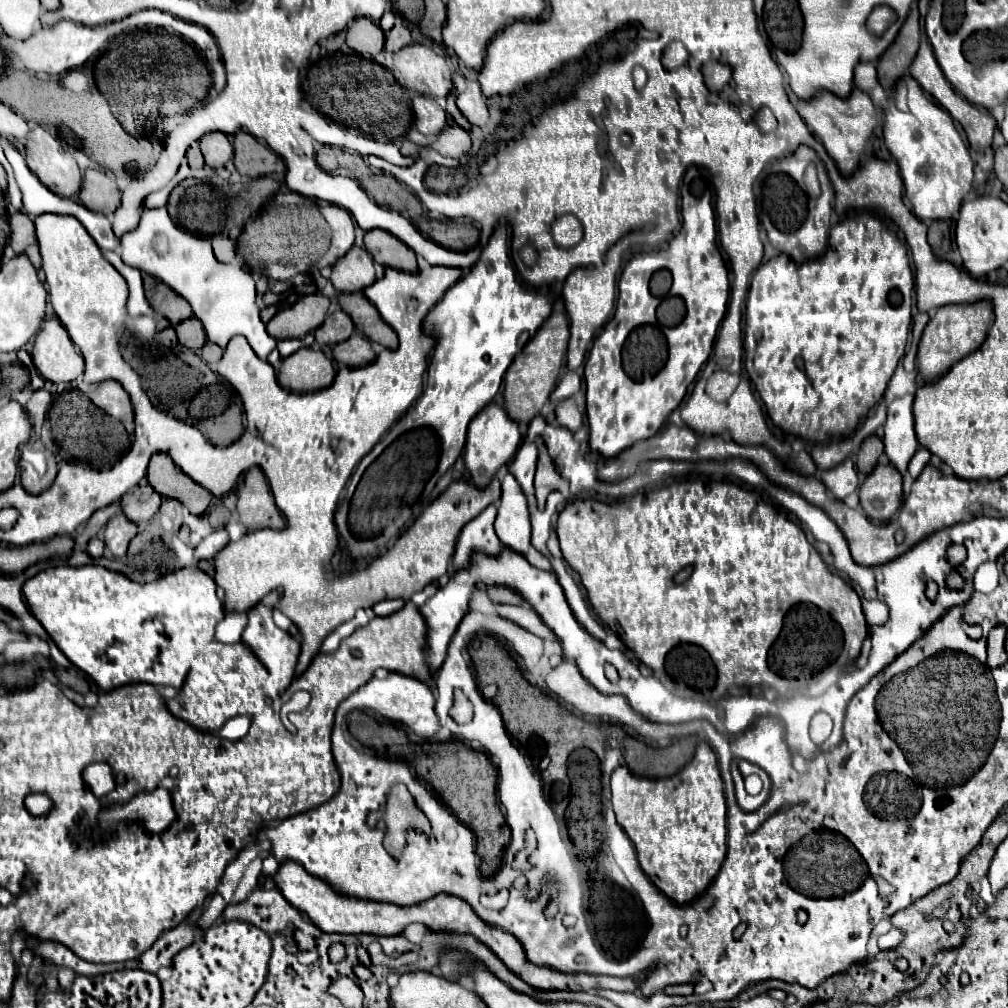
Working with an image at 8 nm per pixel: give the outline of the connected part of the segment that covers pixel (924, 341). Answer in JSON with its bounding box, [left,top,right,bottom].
[917,301,993,383]

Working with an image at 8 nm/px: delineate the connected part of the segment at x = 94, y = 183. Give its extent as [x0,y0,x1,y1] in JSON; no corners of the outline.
[79,169,121,215]

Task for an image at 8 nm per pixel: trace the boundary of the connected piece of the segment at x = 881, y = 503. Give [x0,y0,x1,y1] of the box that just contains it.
[859,465,903,521]

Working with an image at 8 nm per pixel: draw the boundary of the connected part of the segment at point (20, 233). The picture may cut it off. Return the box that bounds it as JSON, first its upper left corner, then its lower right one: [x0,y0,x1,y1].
[11,213,35,255]

